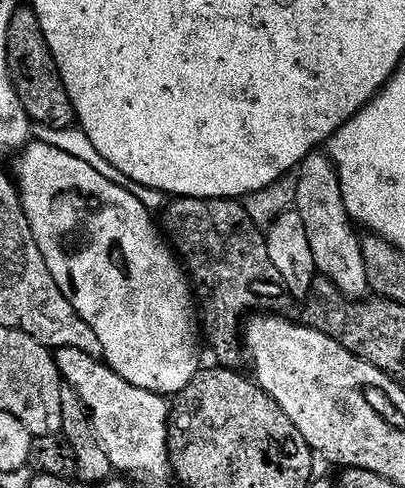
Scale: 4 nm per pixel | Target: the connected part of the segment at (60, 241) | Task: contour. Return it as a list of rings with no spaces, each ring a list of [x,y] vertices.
[[[48,140],[31,141],[30,145],[17,155],[16,161],[18,161],[18,174],[16,173],[18,193],[22,196],[22,206],[26,209],[32,236],[36,236],[36,244],[44,256],[44,264],[48,264],[48,272],[52,272],[52,280],[60,284],[60,292],[68,296],[72,308],[76,308],[76,312],[89,324],[92,332],[96,332],[96,340],[100,340],[102,358],[106,365],[111,366],[124,380],[128,380],[128,384],[136,384],[136,388],[144,388],[163,396],[178,395],[197,376],[200,369],[200,363],[198,363],[200,326],[196,321],[196,299],[192,293],[192,283],[172,247],[160,241],[152,211],[145,207],[132,192],[121,187],[120,184],[106,180],[91,165],[84,163],[78,157],[68,156],[68,152],[54,148]]]

